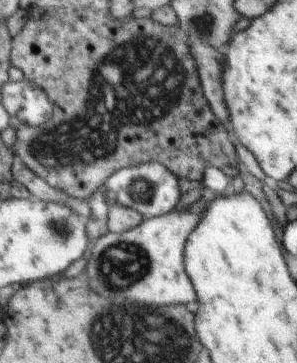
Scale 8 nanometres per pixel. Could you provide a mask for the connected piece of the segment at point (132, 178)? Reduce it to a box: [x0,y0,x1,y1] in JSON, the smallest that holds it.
[105,160,180,218]

